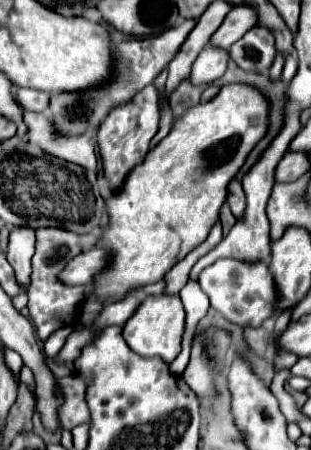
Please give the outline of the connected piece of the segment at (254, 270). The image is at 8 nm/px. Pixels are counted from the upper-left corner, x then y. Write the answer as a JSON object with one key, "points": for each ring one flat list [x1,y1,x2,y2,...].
{"points":[[224,258,204,268,198,276,198,284,208,294,210,306,216,308,232,324,256,328,276,312,274,310,276,288,272,282,272,274,268,270,268,262,248,264,248,262]]}

